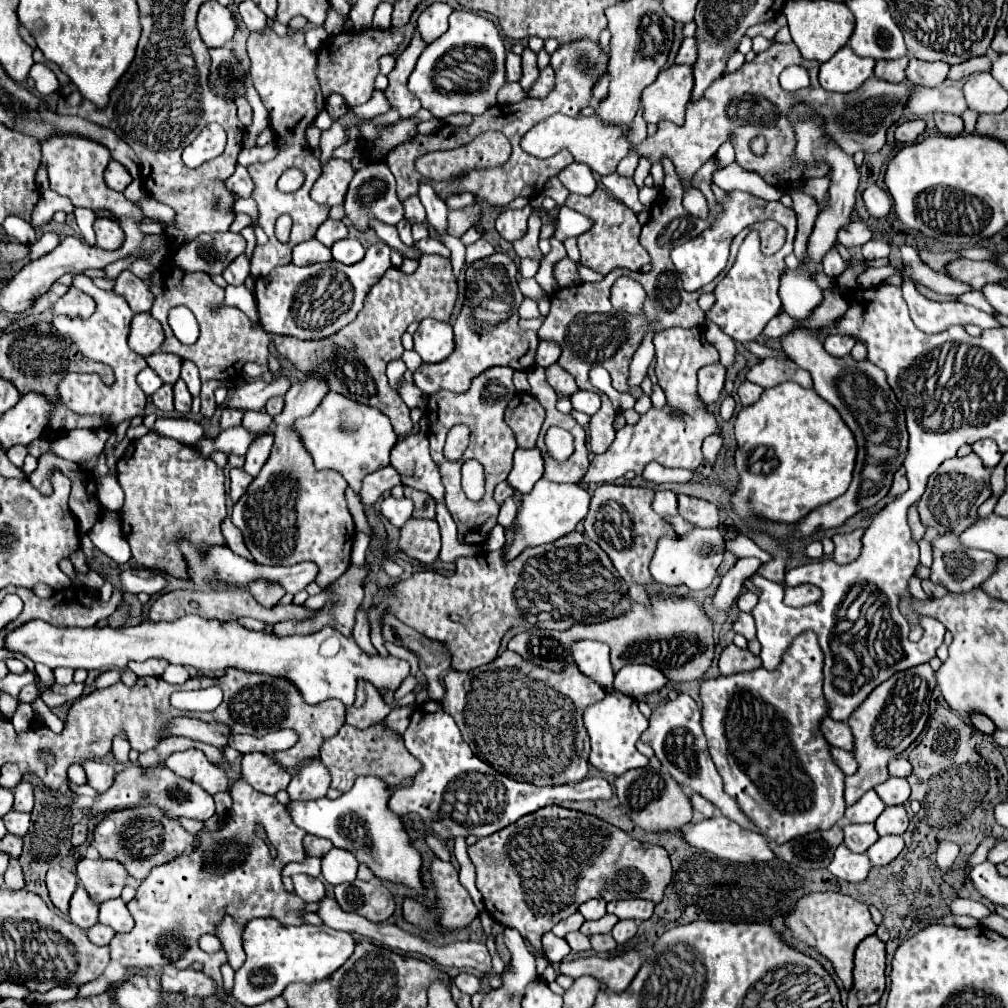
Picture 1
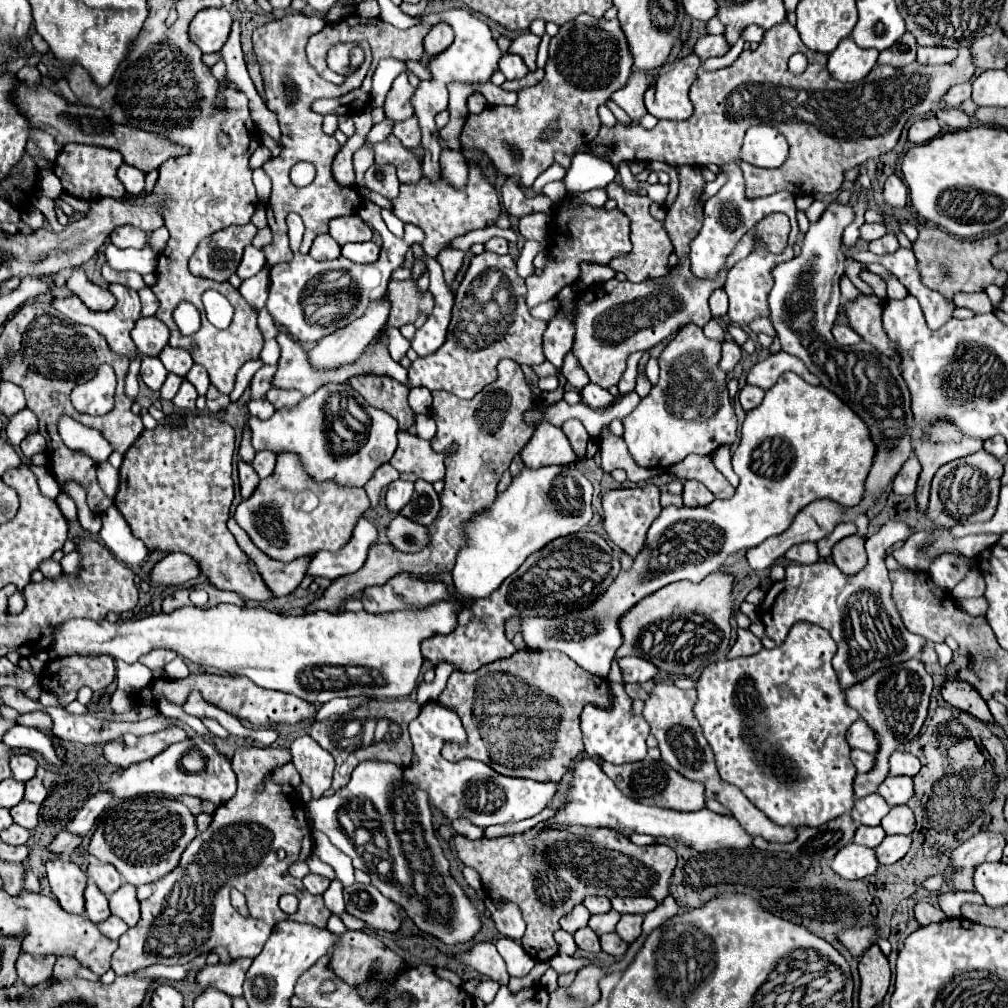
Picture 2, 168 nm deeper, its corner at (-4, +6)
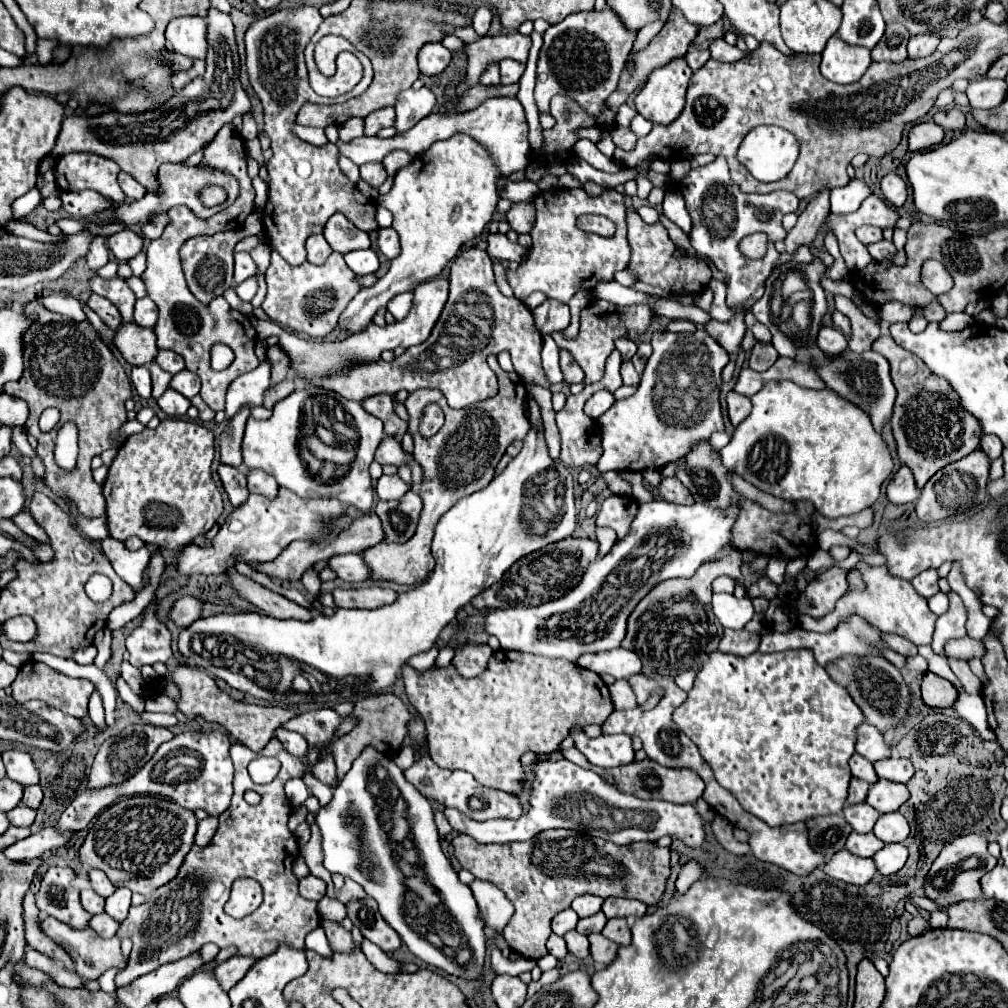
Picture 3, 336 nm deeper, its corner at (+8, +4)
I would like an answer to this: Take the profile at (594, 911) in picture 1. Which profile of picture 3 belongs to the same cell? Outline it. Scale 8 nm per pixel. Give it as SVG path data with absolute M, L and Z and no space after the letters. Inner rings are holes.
M585 894L585 896L577 896L571 904L571 908L579 914L579 918L587 918L591 914L597 914L601 910L601 904L603 900L599 896L591 896L591 894Z

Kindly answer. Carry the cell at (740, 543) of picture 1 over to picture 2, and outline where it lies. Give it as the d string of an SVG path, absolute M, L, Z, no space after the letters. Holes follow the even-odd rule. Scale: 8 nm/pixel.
M803 542L793 546L791 550L787 550L783 554L785 560L789 562L799 562L799 564L813 564L819 560L819 552L817 552L817 544L815 542Z

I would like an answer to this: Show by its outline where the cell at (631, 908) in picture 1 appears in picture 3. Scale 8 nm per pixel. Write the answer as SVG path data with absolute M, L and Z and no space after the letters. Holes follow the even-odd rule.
M607 898L603 902L603 914L607 918L627 918L627 916L645 916L647 906L631 898Z

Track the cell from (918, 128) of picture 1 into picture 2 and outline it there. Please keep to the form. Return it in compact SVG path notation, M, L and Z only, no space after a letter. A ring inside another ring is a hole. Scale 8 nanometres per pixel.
M935 116L917 120L917 122L911 124L911 128L909 128L909 142L913 142L913 144L929 142L931 138L935 138L935 136L939 134L939 130L941 130L941 128L939 128Z

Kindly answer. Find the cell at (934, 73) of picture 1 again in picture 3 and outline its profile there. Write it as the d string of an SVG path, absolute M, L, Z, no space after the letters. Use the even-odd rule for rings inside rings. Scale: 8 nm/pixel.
M917 34L909 38L909 56L911 58L925 58L929 54L933 54L933 50L939 44L939 36L935 34Z

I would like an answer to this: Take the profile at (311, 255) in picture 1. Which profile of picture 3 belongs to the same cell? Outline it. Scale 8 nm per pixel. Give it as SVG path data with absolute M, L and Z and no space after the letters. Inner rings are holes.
M313 234L307 238L307 260L313 264L323 264L331 256L331 246L323 234Z

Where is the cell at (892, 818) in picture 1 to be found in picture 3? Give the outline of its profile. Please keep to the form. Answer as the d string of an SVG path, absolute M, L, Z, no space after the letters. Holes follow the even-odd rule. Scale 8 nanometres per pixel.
M891 812L891 814L881 814L877 820L873 834L883 840L885 844L891 842L903 842L909 836L909 824L901 812Z

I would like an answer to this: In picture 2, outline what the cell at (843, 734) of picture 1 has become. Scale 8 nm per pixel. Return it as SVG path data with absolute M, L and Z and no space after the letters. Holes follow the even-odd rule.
M861 718L849 726L847 742L851 748L859 748L859 750L865 750L869 754L875 754L877 746L879 746L875 736L873 736L873 730Z

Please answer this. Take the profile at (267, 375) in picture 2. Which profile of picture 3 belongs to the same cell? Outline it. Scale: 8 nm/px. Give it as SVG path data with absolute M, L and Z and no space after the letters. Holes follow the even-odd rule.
M273 344L267 348L267 356L271 358L271 382L277 384L277 382L285 380L289 374L289 368L291 368L291 362L289 362L289 356L285 354L285 350L279 344Z

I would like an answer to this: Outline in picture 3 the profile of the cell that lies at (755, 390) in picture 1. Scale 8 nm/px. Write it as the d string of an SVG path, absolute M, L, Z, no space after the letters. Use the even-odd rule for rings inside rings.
M729 392L727 396L727 410L729 410L729 420L733 426L739 426L751 412L751 400L737 394L737 392Z

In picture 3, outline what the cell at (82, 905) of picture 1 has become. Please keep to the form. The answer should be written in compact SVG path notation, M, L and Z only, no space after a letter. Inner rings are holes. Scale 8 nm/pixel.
M83 890L81 892L81 904L89 914L101 914L105 908L105 898L95 894L93 890Z

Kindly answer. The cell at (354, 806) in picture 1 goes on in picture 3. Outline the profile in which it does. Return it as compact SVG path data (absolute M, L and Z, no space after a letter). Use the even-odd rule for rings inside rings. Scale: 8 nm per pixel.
M367 746L361 752L361 756L353 762L349 774L345 774L341 784L335 788L329 806L317 812L317 824L323 836L325 868L331 874L341 874L361 884L363 890L377 900L379 914L399 934L399 938L407 944L411 954L415 954L419 960L451 976L473 980L473 982L479 982L483 978L487 938L485 938L485 922L481 920L477 902L469 886L465 886L459 880L449 858L441 850L439 832L433 822L431 802L411 782L405 780L403 770L395 764L393 758L381 754L373 746ZM397 816L405 818L407 822L405 840L411 840L421 860L427 882L437 890L437 894L441 894L441 902L445 902L445 908L449 910L449 914L453 914L453 920L461 926L461 932L469 938L469 948L473 950L473 958L465 966L459 966L457 962L453 962L453 958L445 958L445 954L441 954L440 949L434 947L423 936L413 934L413 930L405 926L405 914L401 914L401 902L405 902L405 874L401 872L395 858L401 856L401 848L399 848L401 834L399 832L395 834Z

